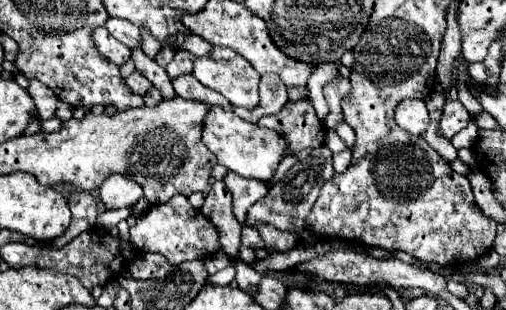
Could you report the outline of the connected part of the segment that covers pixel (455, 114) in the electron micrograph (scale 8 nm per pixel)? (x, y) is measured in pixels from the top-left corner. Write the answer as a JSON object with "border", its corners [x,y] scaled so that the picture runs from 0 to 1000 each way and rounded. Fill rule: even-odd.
{"border":[[[883,323],[875,348],[875,381],[872,381],[872,432],[879,445],[895,445],[907,419],[915,419],[927,400],[927,387],[931,374],[907,323]]]}

